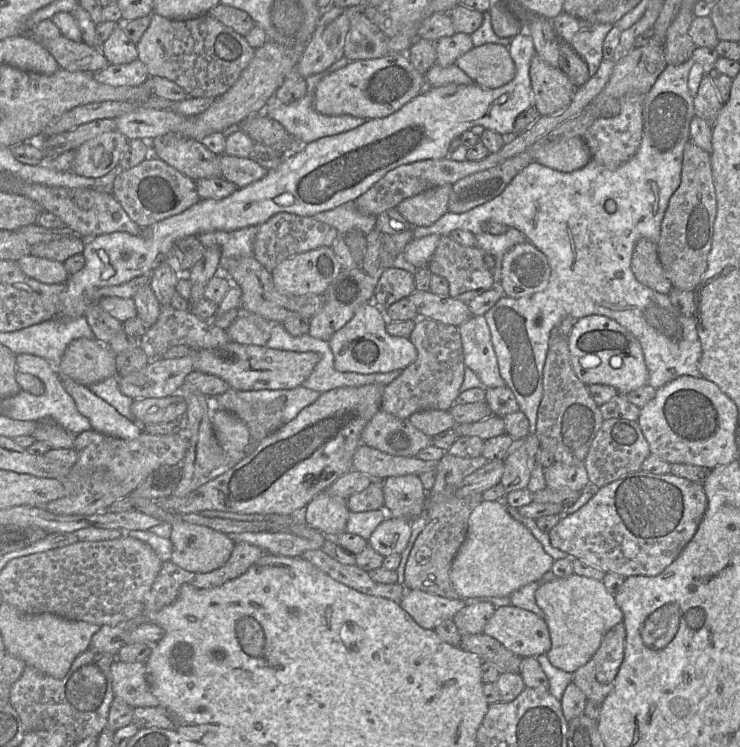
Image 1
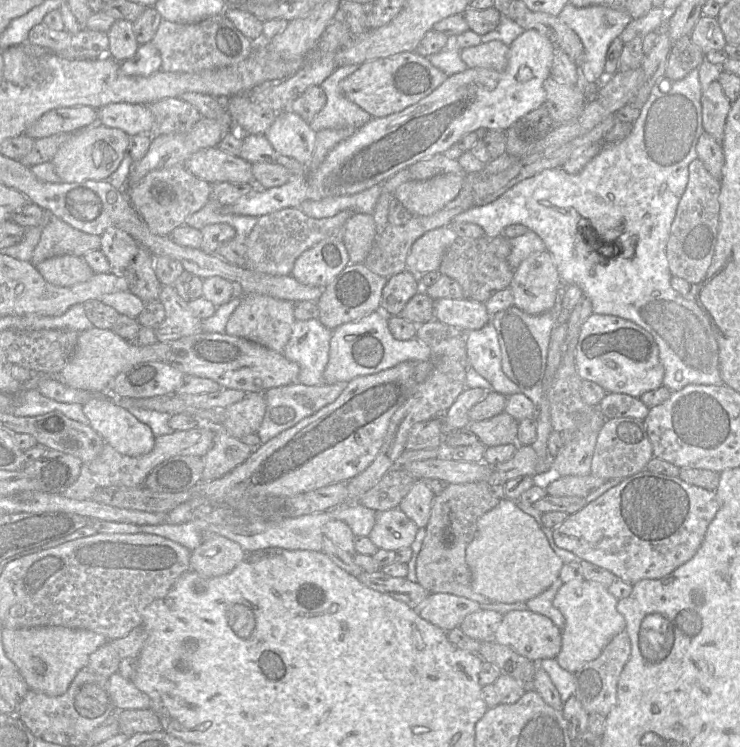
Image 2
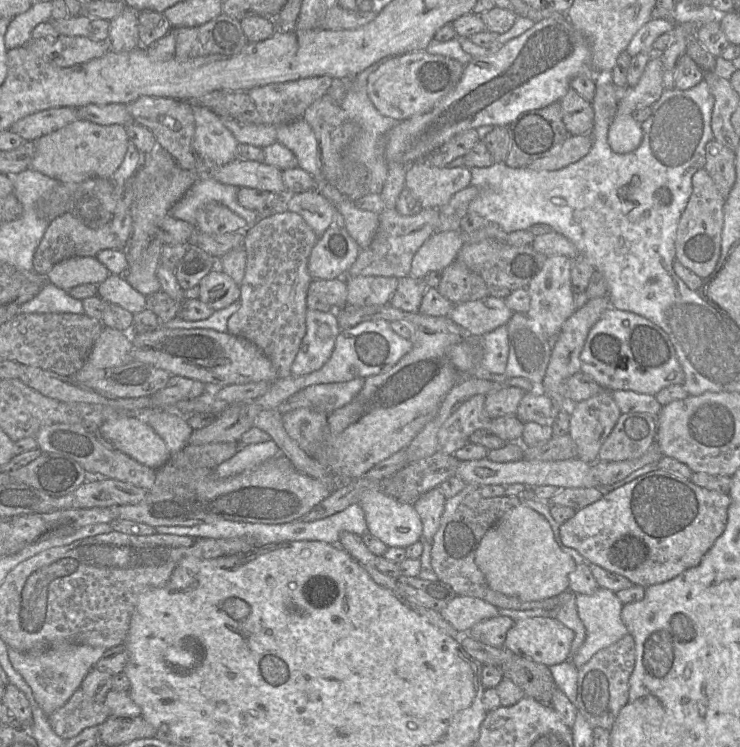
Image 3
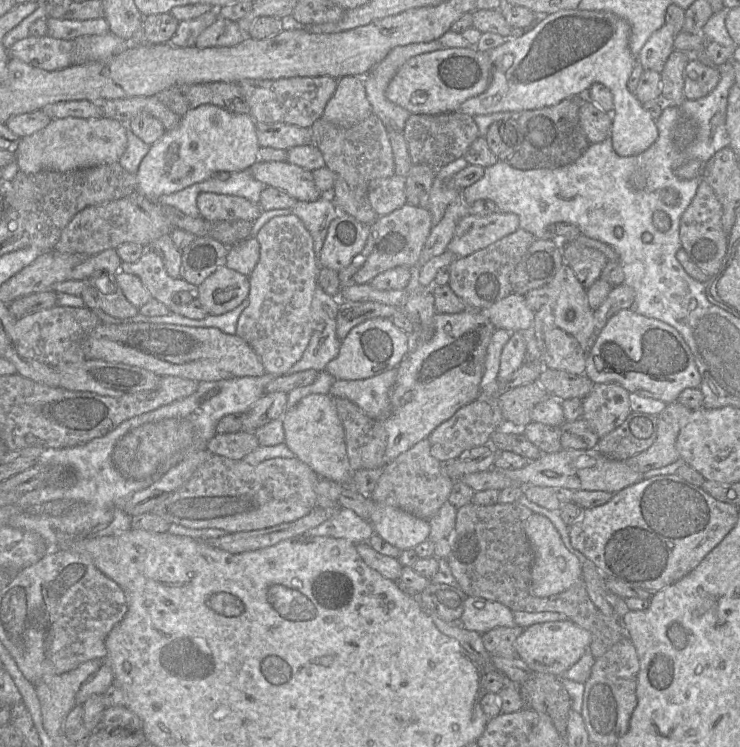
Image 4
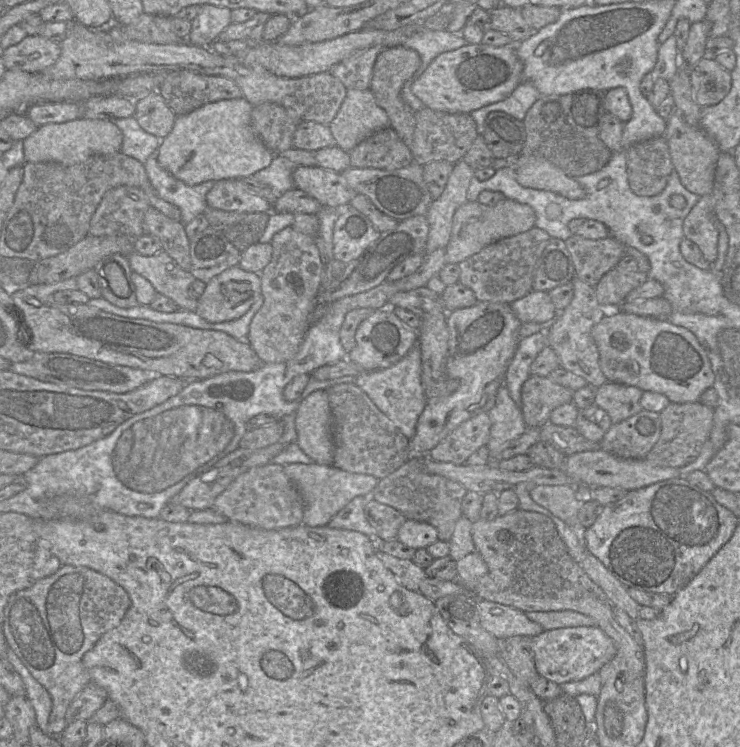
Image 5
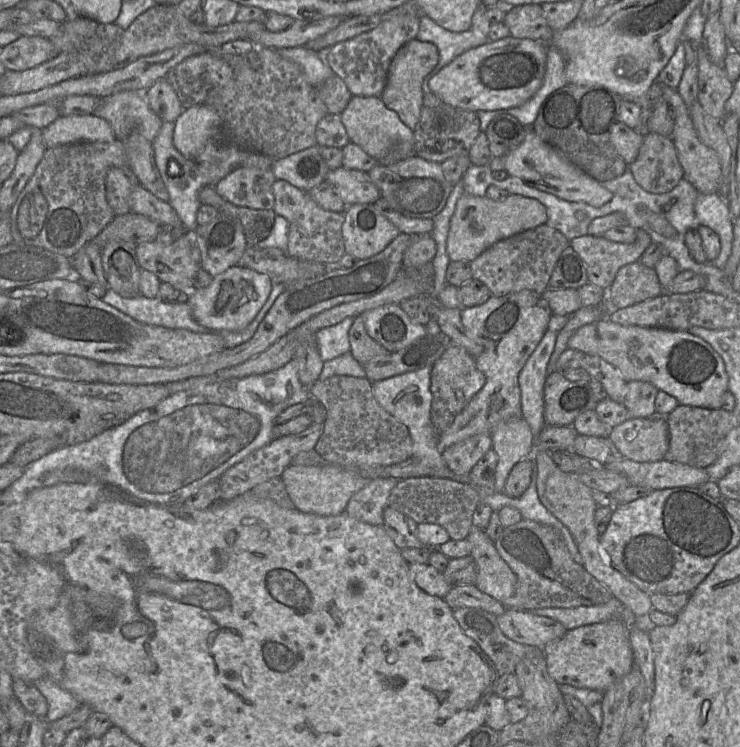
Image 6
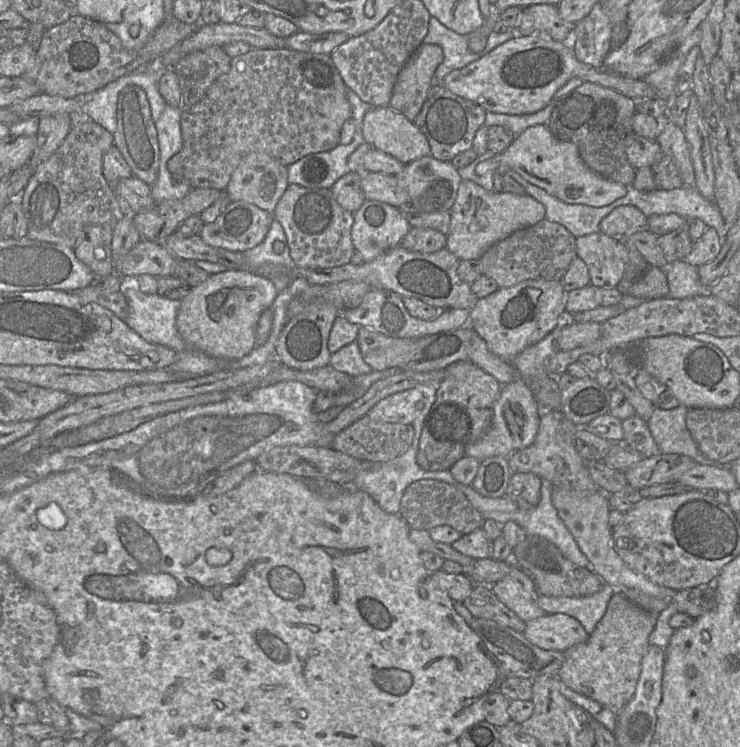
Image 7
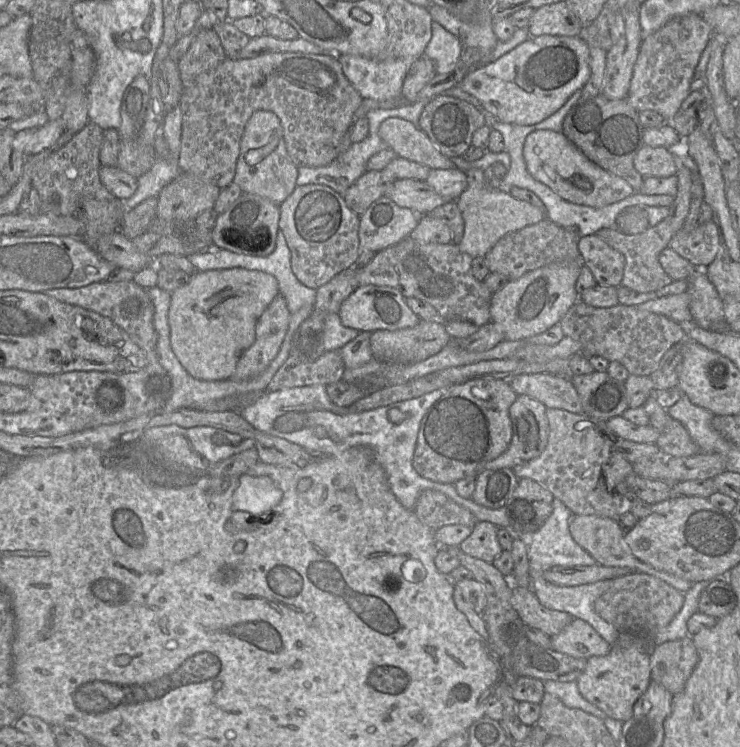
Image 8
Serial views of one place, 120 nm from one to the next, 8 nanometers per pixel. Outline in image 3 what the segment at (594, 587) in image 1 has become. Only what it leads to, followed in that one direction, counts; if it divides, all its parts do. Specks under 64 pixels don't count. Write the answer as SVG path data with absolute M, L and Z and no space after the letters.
M599 587L593 594L576 594L575 603L577 613L582 621L586 635L585 639L575 655L569 660L579 669L587 663L598 651L609 647L628 634L628 629L622 621L622 602L616 594L606 588Z

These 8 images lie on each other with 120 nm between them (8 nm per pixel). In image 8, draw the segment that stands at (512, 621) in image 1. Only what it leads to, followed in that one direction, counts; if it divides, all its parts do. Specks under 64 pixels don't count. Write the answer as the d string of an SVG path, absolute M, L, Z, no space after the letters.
M621 632L618 643L604 656L587 659L583 673L576 680L581 695L609 717L625 722L633 715L638 698L651 682L651 636L642 632Z

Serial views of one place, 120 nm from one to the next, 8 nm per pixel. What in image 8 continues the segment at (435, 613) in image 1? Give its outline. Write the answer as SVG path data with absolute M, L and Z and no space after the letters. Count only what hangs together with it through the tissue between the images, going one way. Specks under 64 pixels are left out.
M574 618L558 634L551 637L551 649L575 658L604 656L612 648L589 623Z

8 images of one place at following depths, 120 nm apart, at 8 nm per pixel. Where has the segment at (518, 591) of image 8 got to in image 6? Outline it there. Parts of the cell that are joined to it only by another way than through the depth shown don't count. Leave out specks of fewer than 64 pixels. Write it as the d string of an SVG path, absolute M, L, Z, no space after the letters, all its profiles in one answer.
M473 526L467 539L472 547L470 556L477 565L474 585L503 604L515 591L516 574L500 556L485 530Z

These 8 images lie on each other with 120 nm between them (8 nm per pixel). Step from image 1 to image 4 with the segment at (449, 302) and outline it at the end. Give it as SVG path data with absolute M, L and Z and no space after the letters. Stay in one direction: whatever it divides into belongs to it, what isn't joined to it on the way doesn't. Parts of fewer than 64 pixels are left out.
M510 294L492 306L481 310L496 330L518 332L532 328L535 311L531 310L523 295Z

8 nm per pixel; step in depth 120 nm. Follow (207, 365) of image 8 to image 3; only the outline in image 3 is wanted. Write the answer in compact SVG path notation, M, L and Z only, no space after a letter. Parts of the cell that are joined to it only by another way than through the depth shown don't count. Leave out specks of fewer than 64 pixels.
M213 269L199 283L199 300L214 311L228 307L240 298L240 285L221 269Z

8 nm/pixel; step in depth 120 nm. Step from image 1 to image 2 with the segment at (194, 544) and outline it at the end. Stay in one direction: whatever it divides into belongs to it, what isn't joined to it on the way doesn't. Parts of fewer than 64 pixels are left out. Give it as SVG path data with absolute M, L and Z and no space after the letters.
M213 534L191 552L190 570L204 579L221 576L232 571L247 553L236 542Z

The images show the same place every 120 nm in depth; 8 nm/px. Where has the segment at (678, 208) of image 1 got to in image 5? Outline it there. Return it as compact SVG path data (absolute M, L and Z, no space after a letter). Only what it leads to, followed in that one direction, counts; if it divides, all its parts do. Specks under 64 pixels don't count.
M712 194L700 197L683 222L684 238L696 243L704 258L712 264L718 257L718 230L714 225Z

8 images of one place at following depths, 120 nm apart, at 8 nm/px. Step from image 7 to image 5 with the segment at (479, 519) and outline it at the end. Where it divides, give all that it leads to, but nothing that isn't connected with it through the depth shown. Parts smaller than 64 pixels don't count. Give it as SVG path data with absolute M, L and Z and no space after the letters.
M423 457L408 459L401 467L379 480L372 497L401 512L407 519L427 522L438 530L438 537L447 541L452 537L457 521L462 517L462 500L467 493L462 484L446 477L427 472Z

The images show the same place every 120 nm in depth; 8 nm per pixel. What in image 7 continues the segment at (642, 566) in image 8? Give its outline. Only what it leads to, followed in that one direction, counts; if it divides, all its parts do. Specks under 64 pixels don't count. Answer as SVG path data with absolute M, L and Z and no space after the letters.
M553 486L551 497L558 515L573 535L581 551L590 561L591 569L604 583L610 584L616 591L632 588L650 596L671 600L676 590L658 585L645 575L632 570L616 553L613 547L613 530L608 522L610 505L605 494L596 492L589 496L579 497L568 490Z

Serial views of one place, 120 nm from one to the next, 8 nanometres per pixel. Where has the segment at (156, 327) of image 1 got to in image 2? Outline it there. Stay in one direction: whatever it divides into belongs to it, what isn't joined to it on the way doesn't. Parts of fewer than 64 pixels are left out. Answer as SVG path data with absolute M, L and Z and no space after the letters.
M173 285L161 286L159 300L164 306L165 318L154 329L156 341L167 342L202 332L202 321L192 313Z

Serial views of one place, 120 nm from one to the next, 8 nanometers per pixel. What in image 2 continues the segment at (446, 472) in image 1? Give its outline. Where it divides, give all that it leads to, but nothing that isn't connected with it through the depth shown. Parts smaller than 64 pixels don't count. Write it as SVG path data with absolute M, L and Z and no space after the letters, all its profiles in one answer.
M482 481L450 483L441 494L435 495L416 562L416 582L430 594L453 594L480 604L501 603L474 592L471 586L471 571L465 560L466 548L476 534L479 518L496 507L501 500L490 495L489 486L488 482Z

